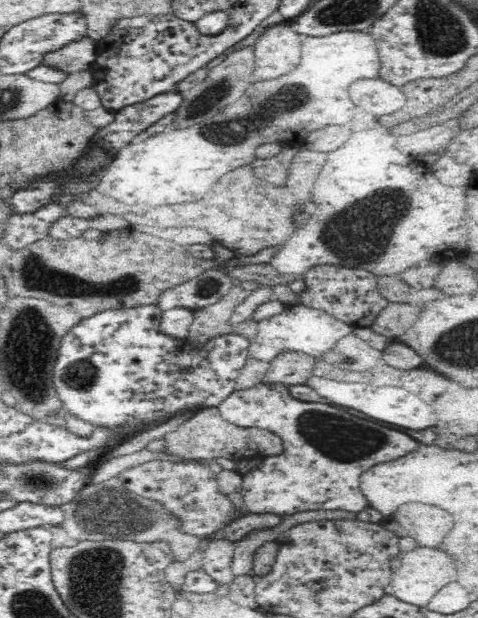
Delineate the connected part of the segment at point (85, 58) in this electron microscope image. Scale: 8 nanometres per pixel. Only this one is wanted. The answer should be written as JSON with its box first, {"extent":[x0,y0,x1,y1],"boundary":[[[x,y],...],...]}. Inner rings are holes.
{"extent":[42,36,98,74],"boundary":[[[87,36],[76,42],[45,54],[42,64],[56,67],[69,74],[89,69],[98,56],[98,42]]]}

